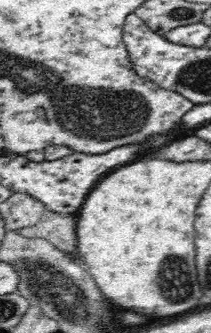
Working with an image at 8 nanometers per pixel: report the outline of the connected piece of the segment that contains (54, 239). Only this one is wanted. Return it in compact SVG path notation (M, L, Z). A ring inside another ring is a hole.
M46 210L37 224L20 228L18 233L23 237L47 240L59 251L76 255L78 242L75 224L75 215L63 215Z

